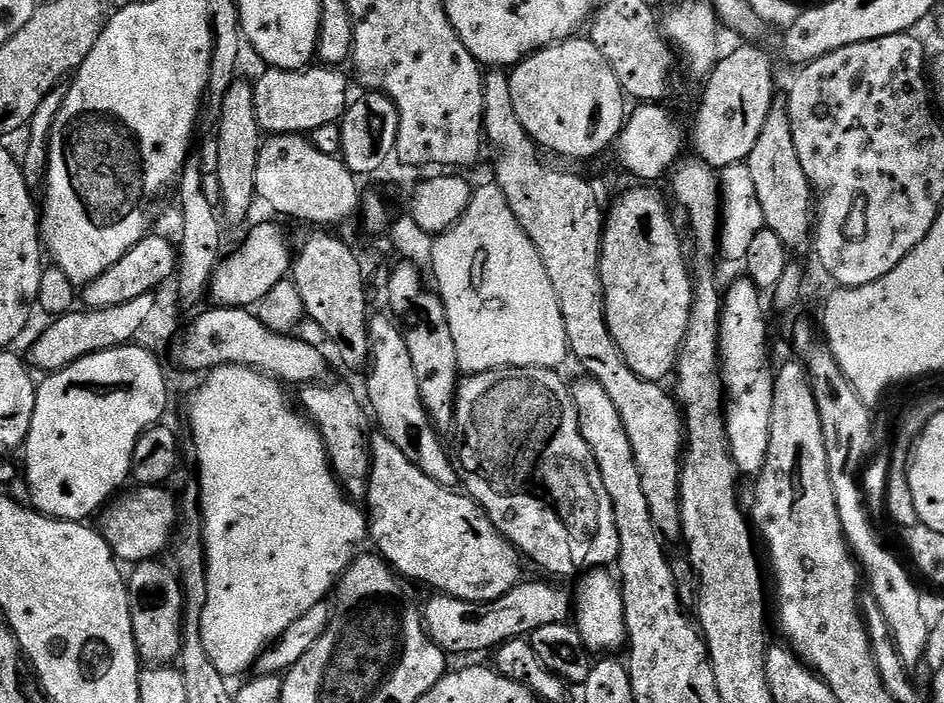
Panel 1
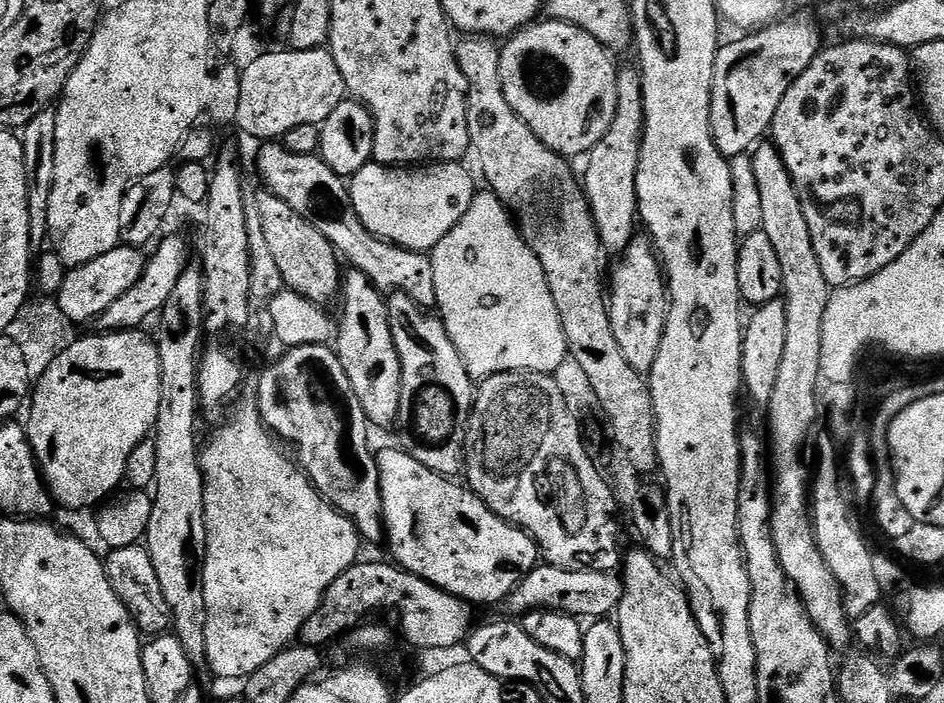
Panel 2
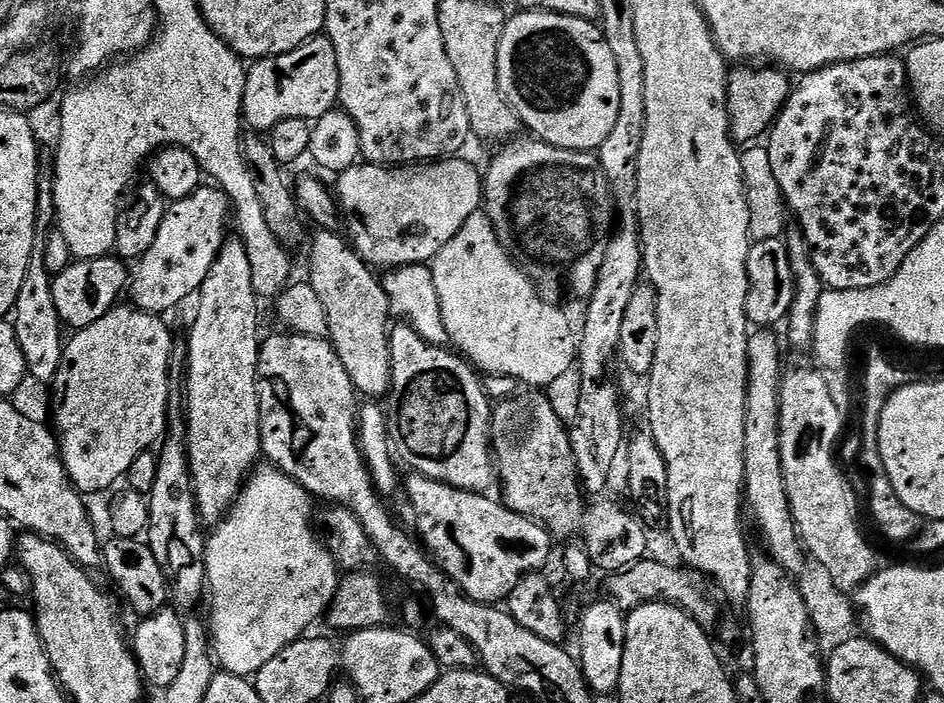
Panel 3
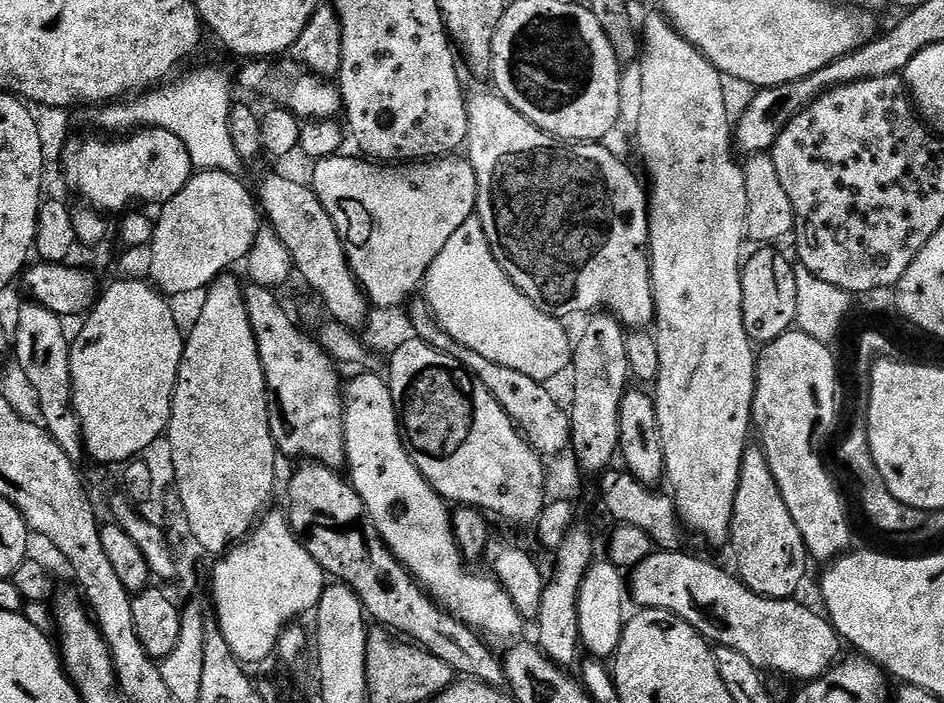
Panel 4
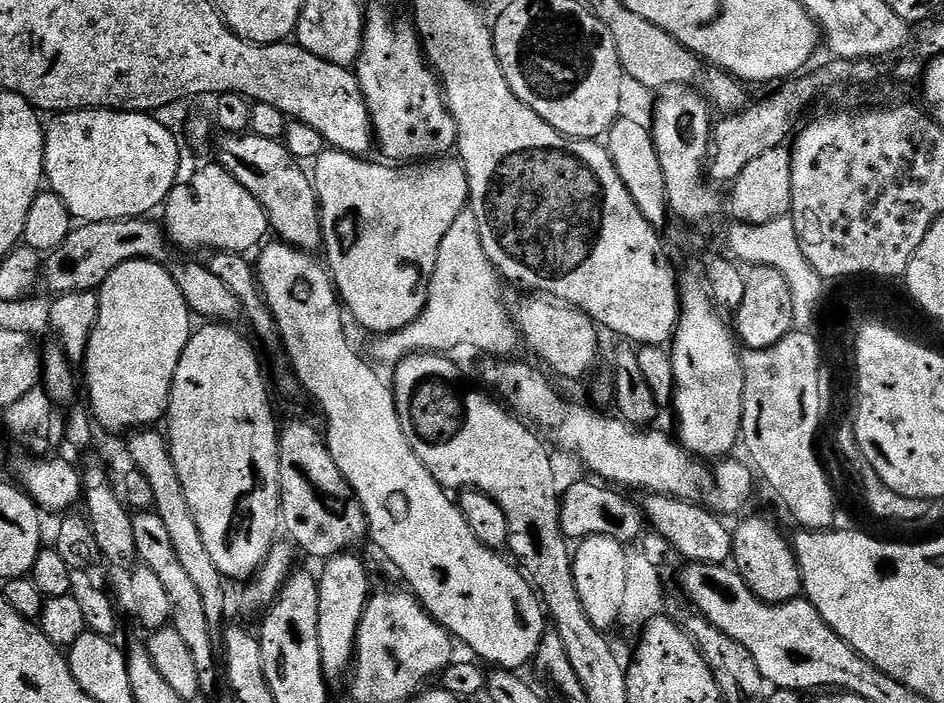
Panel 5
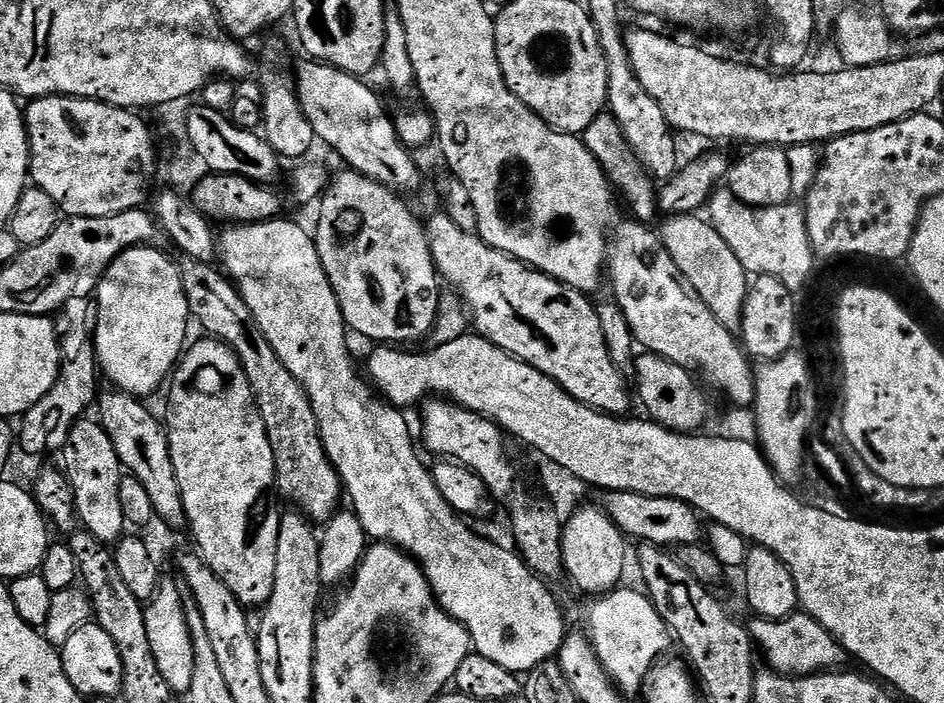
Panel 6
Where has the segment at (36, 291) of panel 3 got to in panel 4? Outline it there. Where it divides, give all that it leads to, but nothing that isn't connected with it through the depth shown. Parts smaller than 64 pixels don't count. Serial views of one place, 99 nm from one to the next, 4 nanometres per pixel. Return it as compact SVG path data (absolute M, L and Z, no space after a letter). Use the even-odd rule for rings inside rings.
M35 302L20 304L20 320L14 337L14 356L17 367L24 370L38 393L42 406L42 425L59 449L75 462L85 459L84 435L78 414L72 405L72 379L70 378L70 336L64 333L65 321Z

